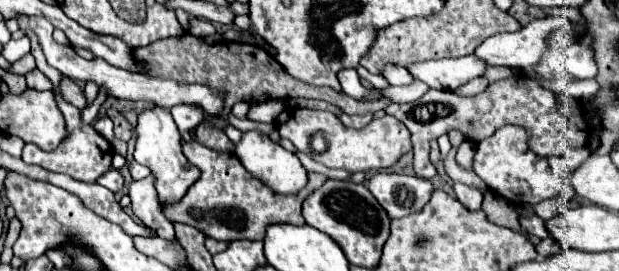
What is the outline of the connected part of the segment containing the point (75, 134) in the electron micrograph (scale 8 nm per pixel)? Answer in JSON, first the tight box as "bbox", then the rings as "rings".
{"bbox":[22,65,114,183],"rings":[[[46,65],[46,67],[44,67],[44,75],[52,81],[54,99],[56,99],[56,103],[60,105],[58,109],[60,109],[62,115],[64,115],[68,133],[66,133],[66,137],[62,139],[62,143],[56,147],[56,151],[50,151],[50,153],[38,151],[38,147],[26,145],[26,147],[24,147],[24,153],[22,153],[22,161],[24,161],[24,163],[40,165],[40,167],[44,167],[44,169],[48,169],[48,171],[52,171],[52,173],[70,175],[70,177],[76,179],[76,181],[96,183],[96,179],[98,179],[100,175],[104,175],[106,171],[112,169],[112,155],[114,155],[114,149],[112,149],[112,145],[110,145],[108,141],[104,141],[104,139],[94,131],[92,125],[84,125],[84,123],[82,123],[82,113],[80,113],[78,107],[74,107],[74,105],[70,105],[68,101],[62,99],[60,91],[58,91],[58,85],[60,85],[60,81],[62,81],[60,71],[56,71],[54,67],[48,67],[48,65]]]}

